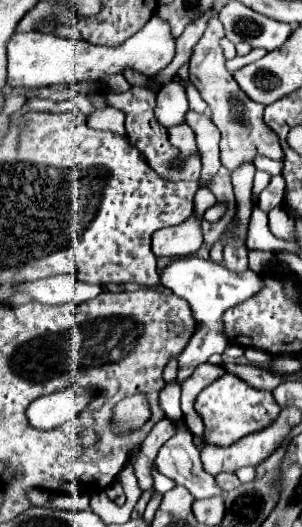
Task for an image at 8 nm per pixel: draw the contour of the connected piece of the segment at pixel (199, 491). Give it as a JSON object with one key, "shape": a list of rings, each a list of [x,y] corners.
{"shape":[[[182,420],[176,422],[176,434],[160,448],[156,456],[158,470],[164,476],[172,478],[174,482],[186,486],[196,499],[224,494],[216,486],[214,476],[204,472],[200,462],[200,452],[194,448],[190,436],[192,434],[188,432],[186,424]]]}

